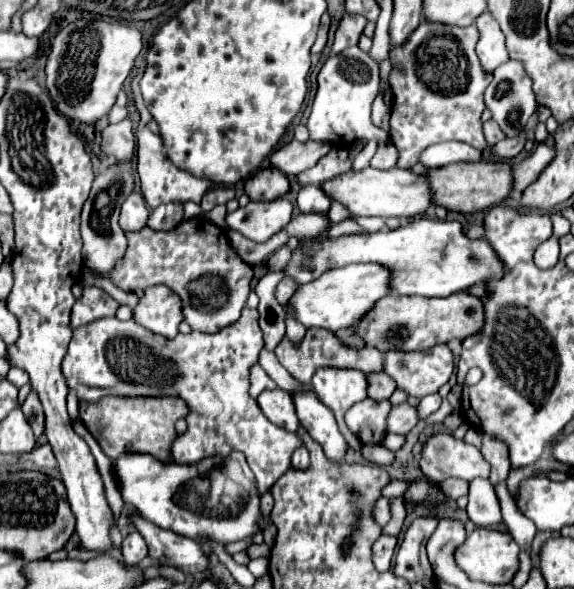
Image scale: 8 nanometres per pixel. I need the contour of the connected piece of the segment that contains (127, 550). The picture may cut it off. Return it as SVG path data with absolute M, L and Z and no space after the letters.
M140 532L128 534L124 538L120 550L122 550L124 562L130 566L136 566L144 556L148 556L148 546L146 546L146 540L140 536Z

